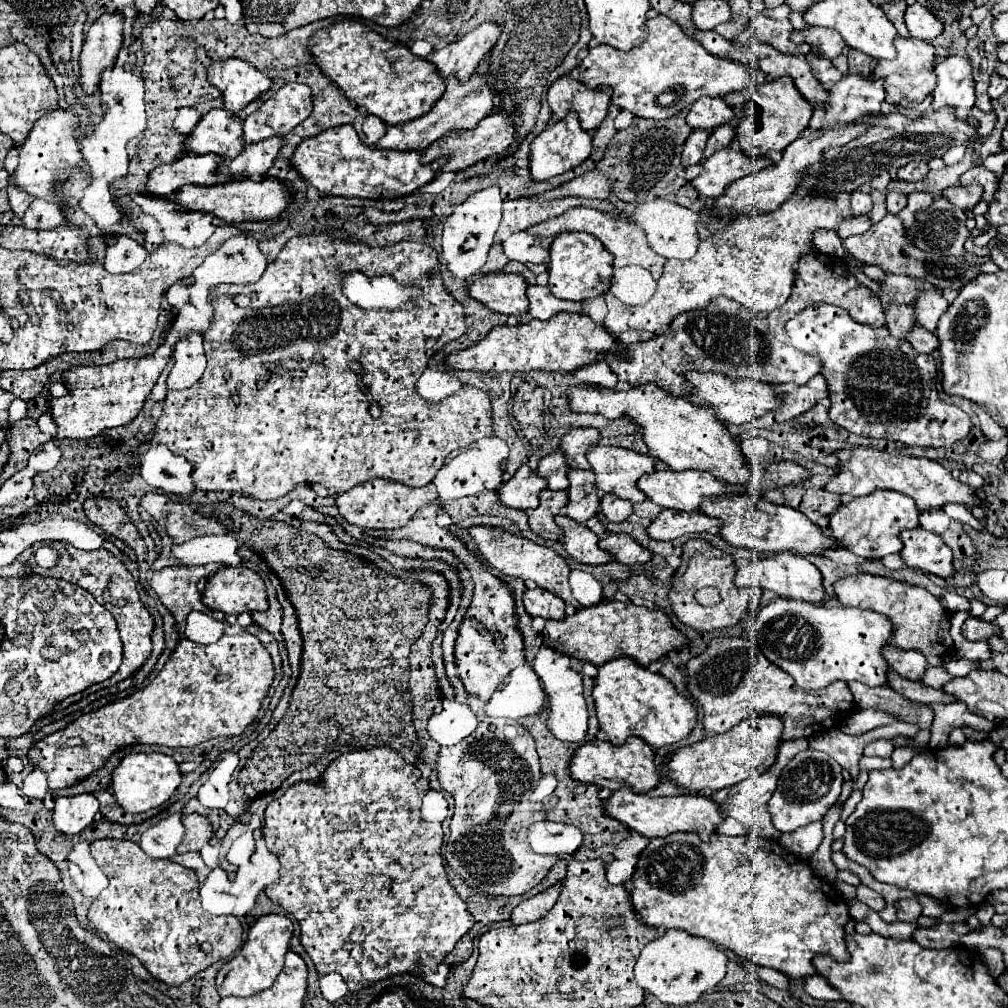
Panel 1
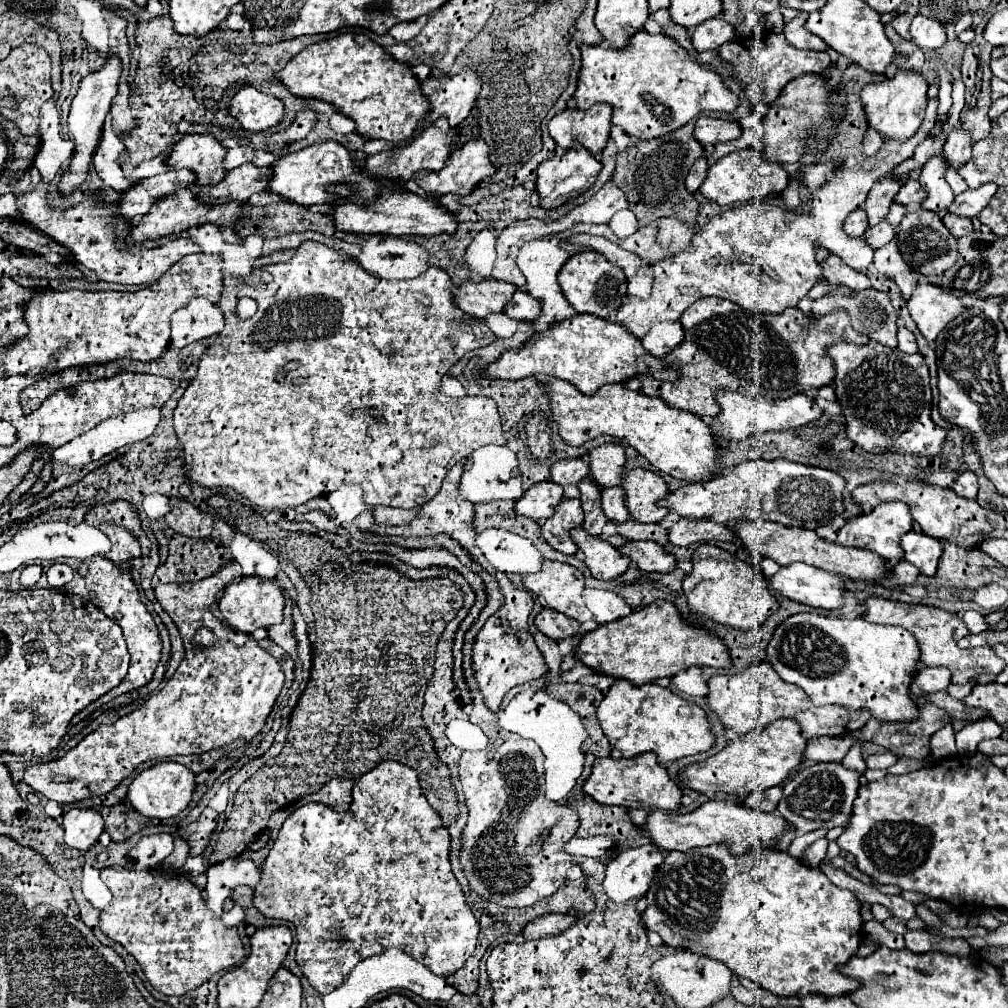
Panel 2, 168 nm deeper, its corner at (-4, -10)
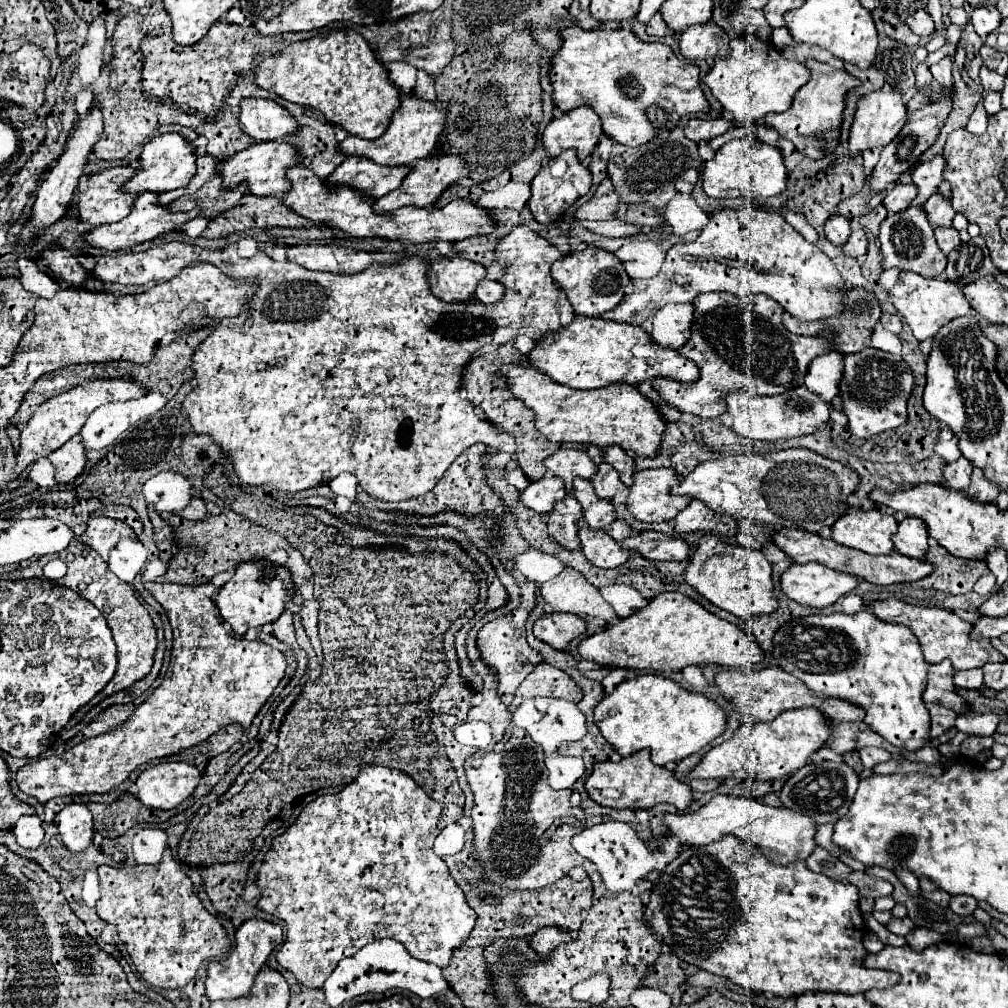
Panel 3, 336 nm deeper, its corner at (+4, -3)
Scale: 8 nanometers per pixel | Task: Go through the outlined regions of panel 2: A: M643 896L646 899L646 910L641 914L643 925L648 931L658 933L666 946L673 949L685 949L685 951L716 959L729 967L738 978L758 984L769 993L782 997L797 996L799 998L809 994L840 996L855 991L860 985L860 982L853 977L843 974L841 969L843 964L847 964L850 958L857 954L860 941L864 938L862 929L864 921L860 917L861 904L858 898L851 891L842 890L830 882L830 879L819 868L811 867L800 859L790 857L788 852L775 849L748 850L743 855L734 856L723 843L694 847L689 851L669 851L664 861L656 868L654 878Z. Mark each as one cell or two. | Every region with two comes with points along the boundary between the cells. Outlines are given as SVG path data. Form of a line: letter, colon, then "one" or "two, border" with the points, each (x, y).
A: one

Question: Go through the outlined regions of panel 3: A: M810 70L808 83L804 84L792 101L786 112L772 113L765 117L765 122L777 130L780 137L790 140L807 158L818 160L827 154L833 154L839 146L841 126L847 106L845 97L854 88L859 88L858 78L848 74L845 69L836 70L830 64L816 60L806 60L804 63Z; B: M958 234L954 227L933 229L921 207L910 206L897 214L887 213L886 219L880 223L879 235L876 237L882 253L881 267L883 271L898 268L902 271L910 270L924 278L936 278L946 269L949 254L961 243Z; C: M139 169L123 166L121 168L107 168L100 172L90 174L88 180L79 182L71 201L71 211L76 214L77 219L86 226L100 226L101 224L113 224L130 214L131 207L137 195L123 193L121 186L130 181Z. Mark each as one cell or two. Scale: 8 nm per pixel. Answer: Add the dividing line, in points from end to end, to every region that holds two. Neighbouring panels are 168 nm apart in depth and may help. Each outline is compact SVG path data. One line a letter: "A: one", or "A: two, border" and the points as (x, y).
A: one
B: two, border (934, 229), (934, 241), (937, 248), (946, 257)
C: one

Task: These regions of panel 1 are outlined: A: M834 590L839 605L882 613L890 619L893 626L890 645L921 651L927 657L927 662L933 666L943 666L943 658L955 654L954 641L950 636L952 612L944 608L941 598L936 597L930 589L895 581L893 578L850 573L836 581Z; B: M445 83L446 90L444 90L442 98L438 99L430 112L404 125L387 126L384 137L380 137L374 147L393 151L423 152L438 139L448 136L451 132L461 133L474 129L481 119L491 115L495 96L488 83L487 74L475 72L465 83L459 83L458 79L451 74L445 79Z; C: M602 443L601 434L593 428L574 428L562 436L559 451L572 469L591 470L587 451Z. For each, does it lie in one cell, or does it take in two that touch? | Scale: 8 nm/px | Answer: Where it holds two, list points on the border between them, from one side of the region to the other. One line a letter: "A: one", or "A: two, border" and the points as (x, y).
A: one
B: one
C: one

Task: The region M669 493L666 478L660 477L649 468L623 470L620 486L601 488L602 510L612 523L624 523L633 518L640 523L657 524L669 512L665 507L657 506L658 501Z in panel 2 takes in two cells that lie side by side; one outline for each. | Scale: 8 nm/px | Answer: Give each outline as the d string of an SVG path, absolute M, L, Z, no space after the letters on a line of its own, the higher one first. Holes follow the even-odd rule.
M649 468L623 470L620 486L623 501L631 518L640 523L657 524L669 512L657 506L658 501L669 493L666 478Z
M621 487L601 488L602 510L612 523L624 523L631 519L628 508L624 505Z

